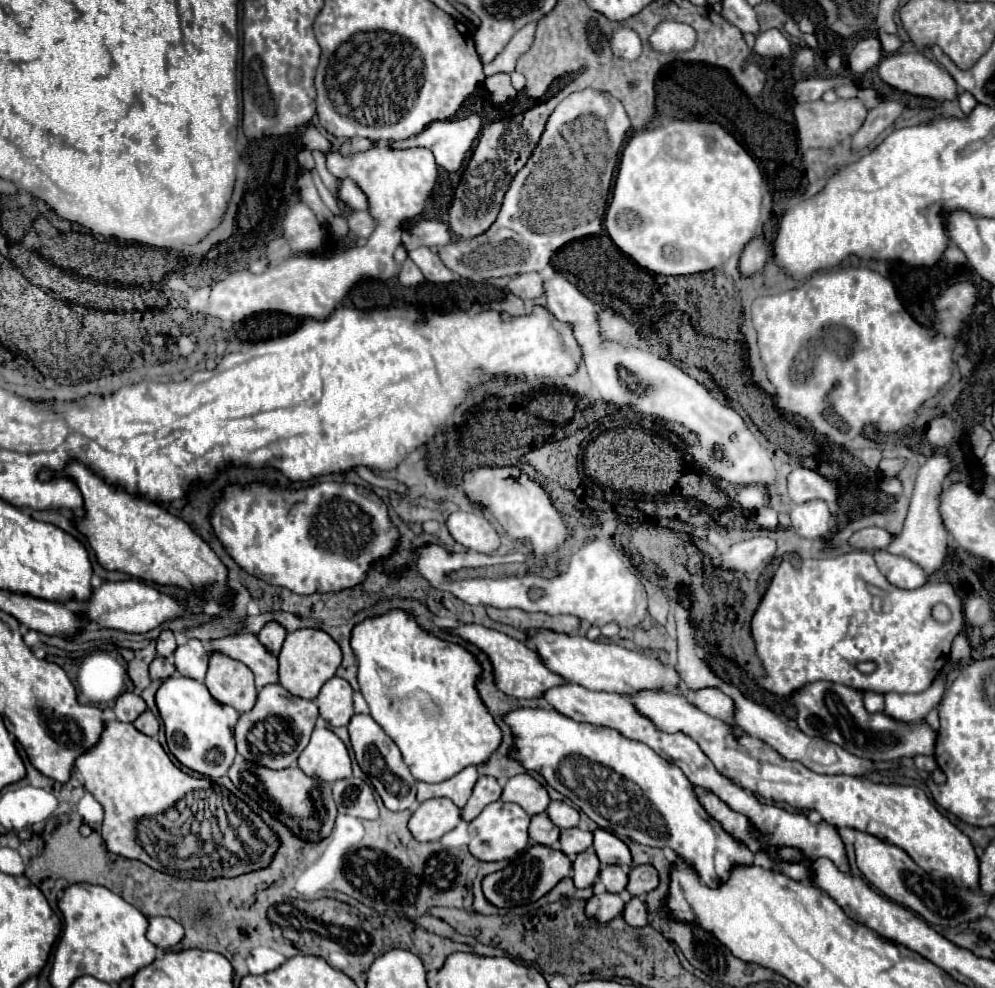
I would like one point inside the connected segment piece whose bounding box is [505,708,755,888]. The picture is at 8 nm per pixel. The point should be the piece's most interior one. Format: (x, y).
(624, 786)

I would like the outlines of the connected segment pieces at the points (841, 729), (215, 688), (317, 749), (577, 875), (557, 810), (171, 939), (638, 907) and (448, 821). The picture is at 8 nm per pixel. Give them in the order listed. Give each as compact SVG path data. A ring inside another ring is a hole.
M813 682L809 686L803 686L793 696L793 700L797 708L797 726L803 734L821 736L861 758L899 760L901 756L933 754L937 734L925 722L909 730L909 726L897 726L897 722L889 722L889 718L885 718L885 714L881 712L869 714L861 706L861 692L849 686L833 682Z
M211 652L209 656L205 686L215 700L233 706L237 712L249 712L255 706L257 690L251 668L221 652Z
M317 726L311 734L311 742L299 756L299 768L307 776L335 782L351 776L351 758L341 738L327 726Z
M593 848L581 852L573 862L573 882L577 888L589 888L599 878L601 862Z
M551 802L547 814L559 828L573 828L579 824L579 812L565 802Z
M155 916L155 918L149 920L147 938L149 938L149 942L153 942L161 950L169 950L175 944L179 944L183 934L185 934L183 926L179 922L175 922L173 918Z
M633 898L633 900L625 906L623 918L625 918L627 924L631 924L631 926L645 926L645 924L649 924L645 904L643 904L639 898Z
M433 798L423 802L409 820L409 830L419 842L439 840L461 822L461 810L449 798Z

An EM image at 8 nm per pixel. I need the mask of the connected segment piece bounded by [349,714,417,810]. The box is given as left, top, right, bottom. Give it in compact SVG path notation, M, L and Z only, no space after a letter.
M355 714L349 722L349 734L351 734L351 746L355 750L357 762L359 762L361 770L369 776L371 784L375 786L379 796L383 798L385 806L389 810L411 808L415 804L417 780L411 776L411 772L407 768L407 764L403 762L401 752L395 746L395 742L381 730L381 726L377 726L377 722L369 714Z

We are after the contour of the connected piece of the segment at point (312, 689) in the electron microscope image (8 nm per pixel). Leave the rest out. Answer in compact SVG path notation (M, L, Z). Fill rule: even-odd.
M301 628L289 632L283 642L283 648L279 652L279 682L293 696L313 700L319 694L321 686L335 676L339 664L341 664L341 648L325 630Z

